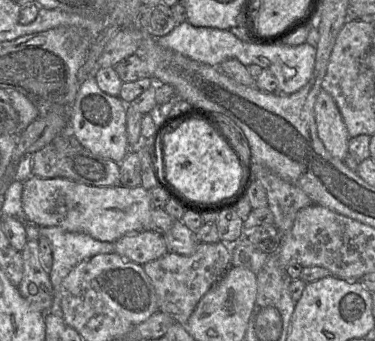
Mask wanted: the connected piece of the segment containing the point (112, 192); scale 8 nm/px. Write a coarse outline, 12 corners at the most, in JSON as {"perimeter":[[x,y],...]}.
{"perimeter":[[31,175],[24,222],[112,242],[147,229],[141,186]]}

